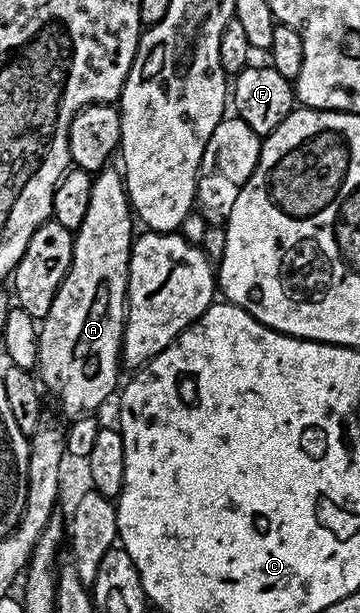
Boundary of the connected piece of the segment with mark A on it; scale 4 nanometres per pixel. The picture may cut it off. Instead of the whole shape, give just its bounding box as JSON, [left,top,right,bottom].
[37,167,136,419]

